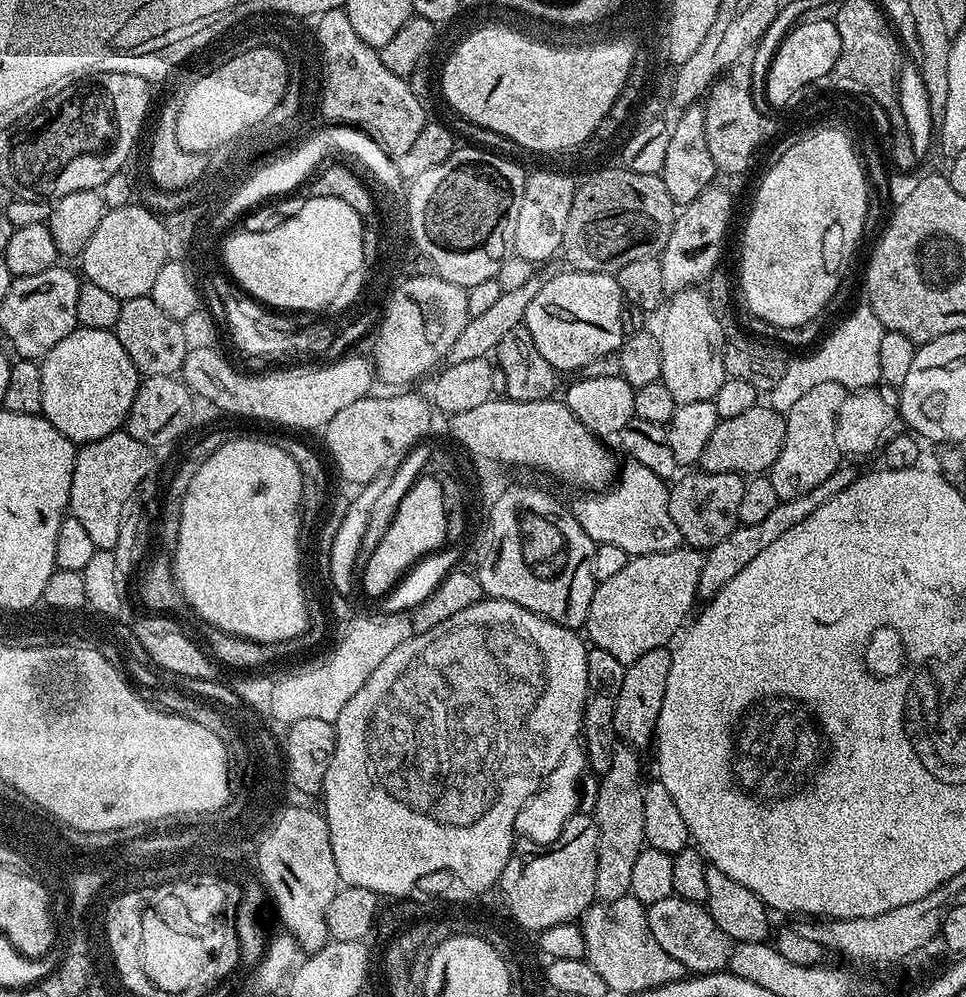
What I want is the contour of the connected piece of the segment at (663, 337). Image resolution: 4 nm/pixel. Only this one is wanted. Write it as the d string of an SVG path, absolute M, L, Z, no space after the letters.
M699 287L673 293L667 304L662 328L658 330L662 346L660 382L670 391L677 404L712 400L728 377L724 362L725 325L714 314L707 293Z

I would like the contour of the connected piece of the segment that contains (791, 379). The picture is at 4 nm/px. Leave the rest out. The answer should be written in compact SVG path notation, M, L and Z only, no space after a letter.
M861 306L856 308L824 341L820 344L817 352L809 356L800 356L789 359L786 366L786 374L782 374L778 386L770 394L770 406L776 412L787 413L814 386L822 382L838 382L843 388L855 390L869 388L881 383L880 371L878 370L878 345L882 342L882 334L885 328L882 322L872 312L871 308Z

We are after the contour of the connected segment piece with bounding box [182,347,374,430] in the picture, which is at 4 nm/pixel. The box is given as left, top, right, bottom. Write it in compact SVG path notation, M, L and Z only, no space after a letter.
M215 347L189 351L182 369L182 379L188 385L188 391L208 398L220 408L221 413L233 412L236 416L249 416L252 420L269 420L272 424L285 424L288 428L323 429L330 418L338 414L338 410L344 409L344 404L350 406L348 400L352 400L352 396L361 400L363 396L360 392L365 396L369 395L364 391L364 384L374 384L371 380L360 380L356 388L344 388L344 396L340 396L340 388L336 388L336 380L340 380L340 368L336 368L332 362L325 363L324 368L284 368L281 372L268 372L265 376L243 376L242 373L235 372L216 351Z

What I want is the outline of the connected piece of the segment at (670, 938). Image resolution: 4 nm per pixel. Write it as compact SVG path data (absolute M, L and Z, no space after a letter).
M678 895L662 898L662 902L647 905L650 934L654 934L658 946L670 954L670 958L678 958L682 966L692 974L723 972L728 968L728 960L732 957L734 941L714 918L710 918L707 907L683 900Z

